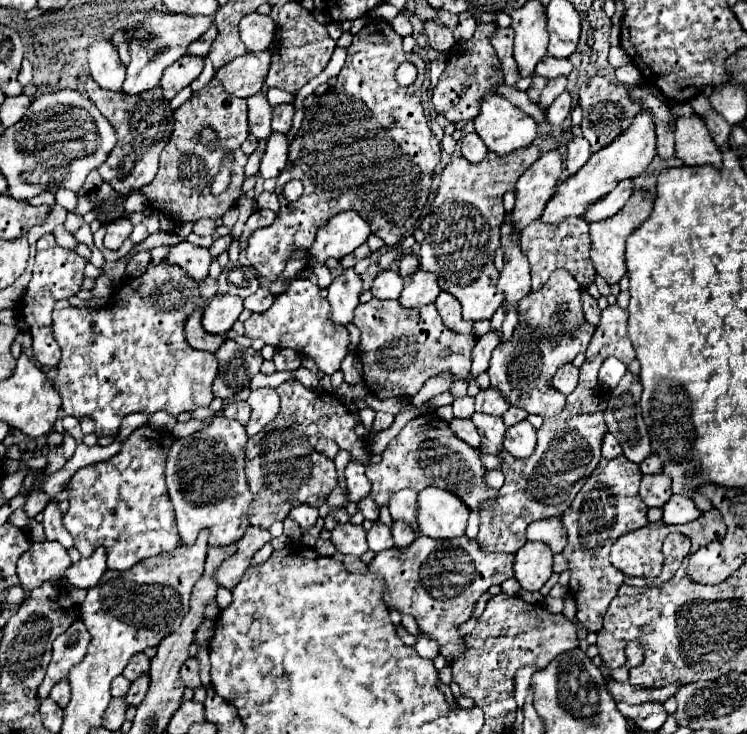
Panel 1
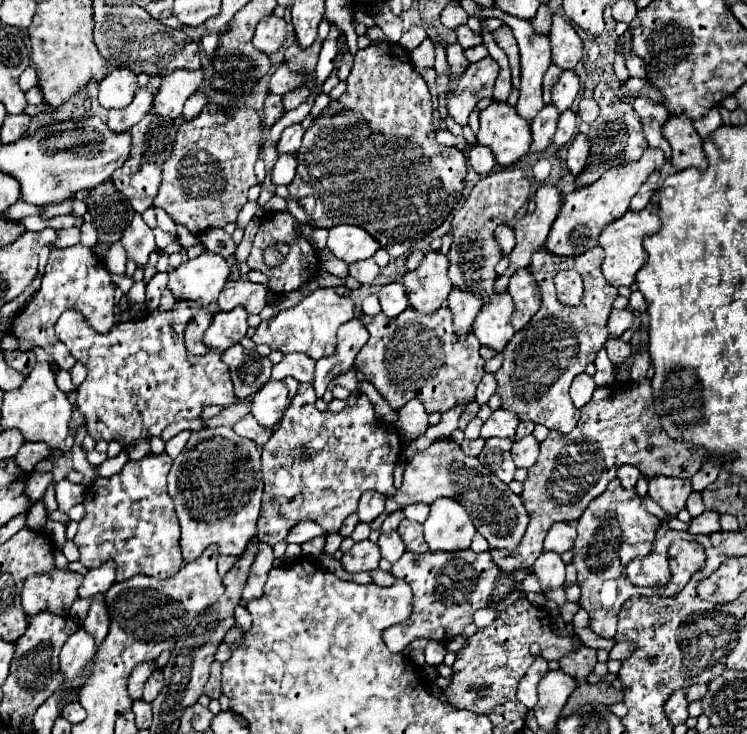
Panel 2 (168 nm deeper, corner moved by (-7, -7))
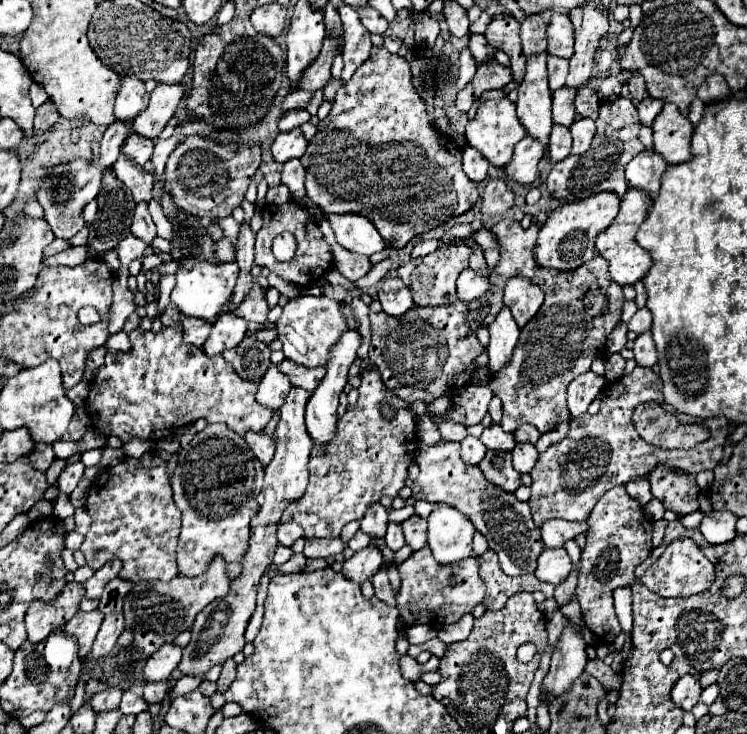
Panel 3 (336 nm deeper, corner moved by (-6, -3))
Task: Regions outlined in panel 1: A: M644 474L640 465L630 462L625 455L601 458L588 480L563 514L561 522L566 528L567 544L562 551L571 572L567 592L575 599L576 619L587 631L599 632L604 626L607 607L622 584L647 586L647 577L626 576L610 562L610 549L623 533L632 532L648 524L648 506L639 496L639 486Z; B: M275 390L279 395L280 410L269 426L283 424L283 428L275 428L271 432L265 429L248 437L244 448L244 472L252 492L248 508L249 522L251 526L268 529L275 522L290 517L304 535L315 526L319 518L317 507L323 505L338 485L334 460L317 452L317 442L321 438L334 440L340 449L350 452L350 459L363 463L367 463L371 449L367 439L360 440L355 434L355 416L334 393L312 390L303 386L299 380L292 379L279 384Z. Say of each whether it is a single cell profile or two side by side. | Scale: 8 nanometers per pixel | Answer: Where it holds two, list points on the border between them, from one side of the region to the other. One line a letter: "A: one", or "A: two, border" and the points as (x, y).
A: one
B: two, border (316, 507), (310, 503), (300, 503), (288, 512), (288, 516)

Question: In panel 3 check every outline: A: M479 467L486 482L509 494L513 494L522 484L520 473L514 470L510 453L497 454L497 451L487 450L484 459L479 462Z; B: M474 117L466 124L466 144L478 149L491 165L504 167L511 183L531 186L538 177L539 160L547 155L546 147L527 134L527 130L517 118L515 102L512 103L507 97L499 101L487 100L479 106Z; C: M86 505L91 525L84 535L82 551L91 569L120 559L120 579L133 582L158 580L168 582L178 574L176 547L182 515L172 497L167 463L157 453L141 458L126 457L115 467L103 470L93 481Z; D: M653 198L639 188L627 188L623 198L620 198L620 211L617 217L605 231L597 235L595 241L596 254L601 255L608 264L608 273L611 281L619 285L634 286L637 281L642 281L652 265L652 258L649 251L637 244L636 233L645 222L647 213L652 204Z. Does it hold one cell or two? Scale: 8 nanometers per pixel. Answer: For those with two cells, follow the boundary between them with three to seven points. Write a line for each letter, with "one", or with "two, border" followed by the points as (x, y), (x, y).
A: one
B: two, border (527, 134), (516, 143), (512, 156), (504, 165), (505, 167)
C: one
D: one

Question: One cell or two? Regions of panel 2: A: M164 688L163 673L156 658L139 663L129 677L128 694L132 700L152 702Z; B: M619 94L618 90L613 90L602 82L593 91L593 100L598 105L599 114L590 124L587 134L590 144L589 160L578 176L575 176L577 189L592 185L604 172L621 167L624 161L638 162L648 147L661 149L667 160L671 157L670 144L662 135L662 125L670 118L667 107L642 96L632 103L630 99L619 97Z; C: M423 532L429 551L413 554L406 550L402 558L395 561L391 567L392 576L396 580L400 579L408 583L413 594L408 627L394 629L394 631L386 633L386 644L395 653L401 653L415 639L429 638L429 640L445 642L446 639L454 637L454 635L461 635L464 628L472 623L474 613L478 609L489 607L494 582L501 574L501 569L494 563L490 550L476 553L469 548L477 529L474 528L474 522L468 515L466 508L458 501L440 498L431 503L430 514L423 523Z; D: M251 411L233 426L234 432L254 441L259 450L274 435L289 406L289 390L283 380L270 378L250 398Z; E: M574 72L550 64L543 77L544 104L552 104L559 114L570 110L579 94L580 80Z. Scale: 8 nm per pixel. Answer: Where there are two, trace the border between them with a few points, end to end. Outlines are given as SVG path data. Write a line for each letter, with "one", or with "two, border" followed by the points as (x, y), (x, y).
A: two, border (159, 669), (143, 684), (142, 698)
B: two, border (633, 103), (633, 110), (640, 119), (642, 133), (649, 146)
C: two, border (469, 548), (457, 551), (429, 551)
D: two, border (250, 414), (263, 426), (274, 428)
E: two, border (563, 70), (551, 89), (551, 103)

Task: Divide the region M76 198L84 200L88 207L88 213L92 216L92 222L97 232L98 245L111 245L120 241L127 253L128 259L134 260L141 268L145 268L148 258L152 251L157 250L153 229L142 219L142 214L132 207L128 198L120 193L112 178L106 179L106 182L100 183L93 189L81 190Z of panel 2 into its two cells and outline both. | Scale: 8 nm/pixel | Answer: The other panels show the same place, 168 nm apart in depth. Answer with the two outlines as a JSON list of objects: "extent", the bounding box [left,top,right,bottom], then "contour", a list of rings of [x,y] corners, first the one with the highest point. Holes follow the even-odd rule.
[{"extent":[76,178,137,245],"contour":[[[112,178],[93,189],[81,190],[76,198],[84,200],[97,232],[98,245],[111,245],[122,237],[137,212],[128,198],[120,193]]]},{"extent":[120,213,157,268],"contour":[[[135,213],[130,226],[125,229],[120,243],[127,253],[128,259],[134,260],[141,268],[145,268],[152,251],[157,250],[153,229],[142,219],[142,214]]]}]

